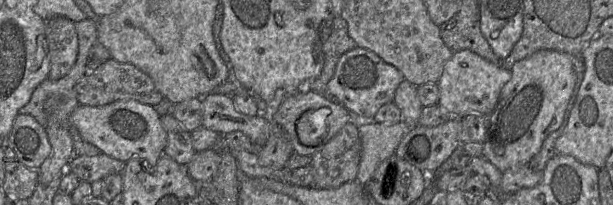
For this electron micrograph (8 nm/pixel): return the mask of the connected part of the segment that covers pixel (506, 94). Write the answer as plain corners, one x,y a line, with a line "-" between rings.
541,50
512,67
510,80
503,87
496,107
487,116
487,134
483,142
482,156
501,173
528,165
541,150
545,139
561,126
576,80
574,58
568,53

